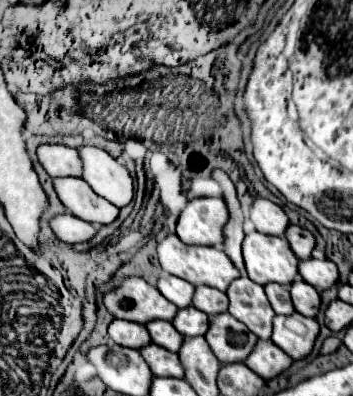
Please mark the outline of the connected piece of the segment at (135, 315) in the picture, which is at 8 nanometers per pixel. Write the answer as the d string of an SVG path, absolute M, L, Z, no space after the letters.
M125 277L117 289L103 293L103 305L113 317L141 325L151 319L171 321L177 313L177 307L141 277Z

